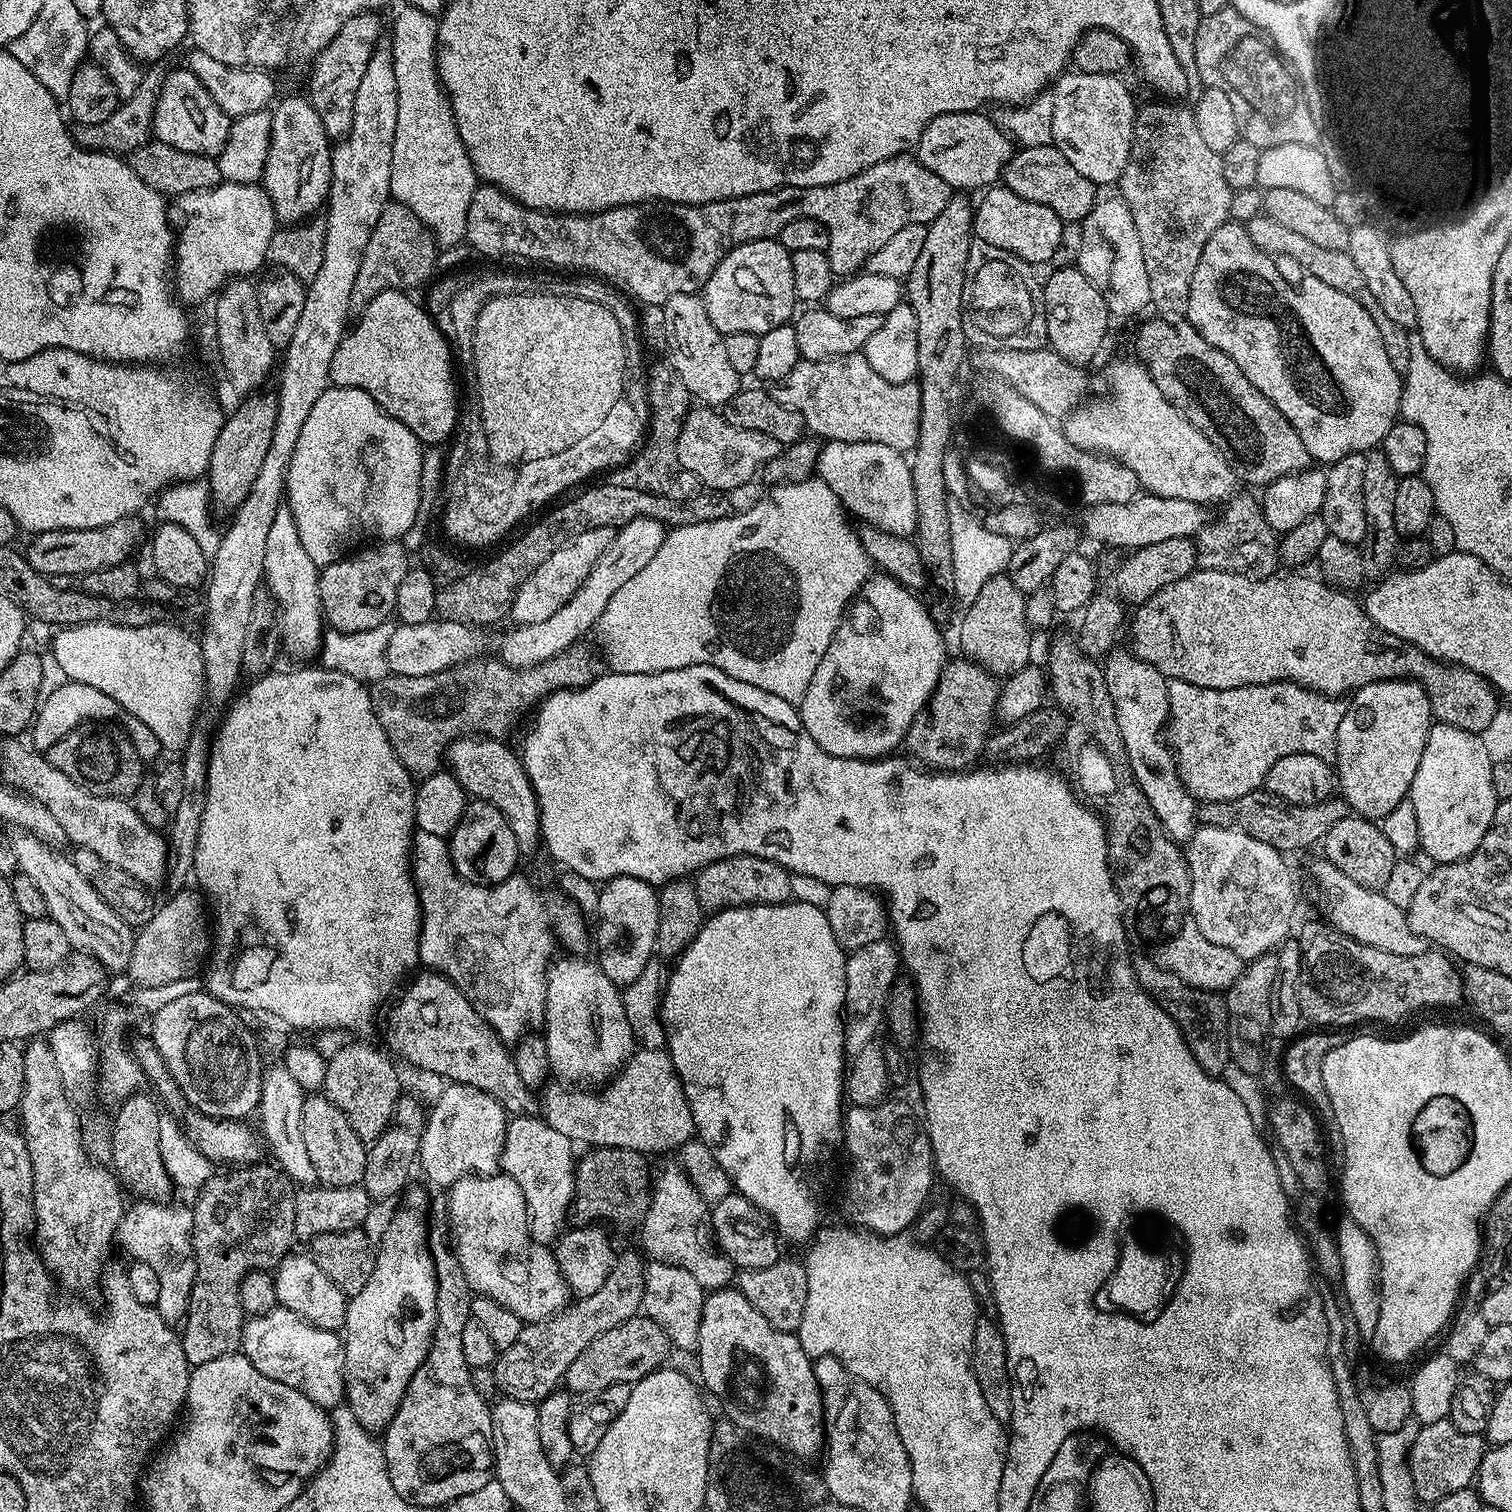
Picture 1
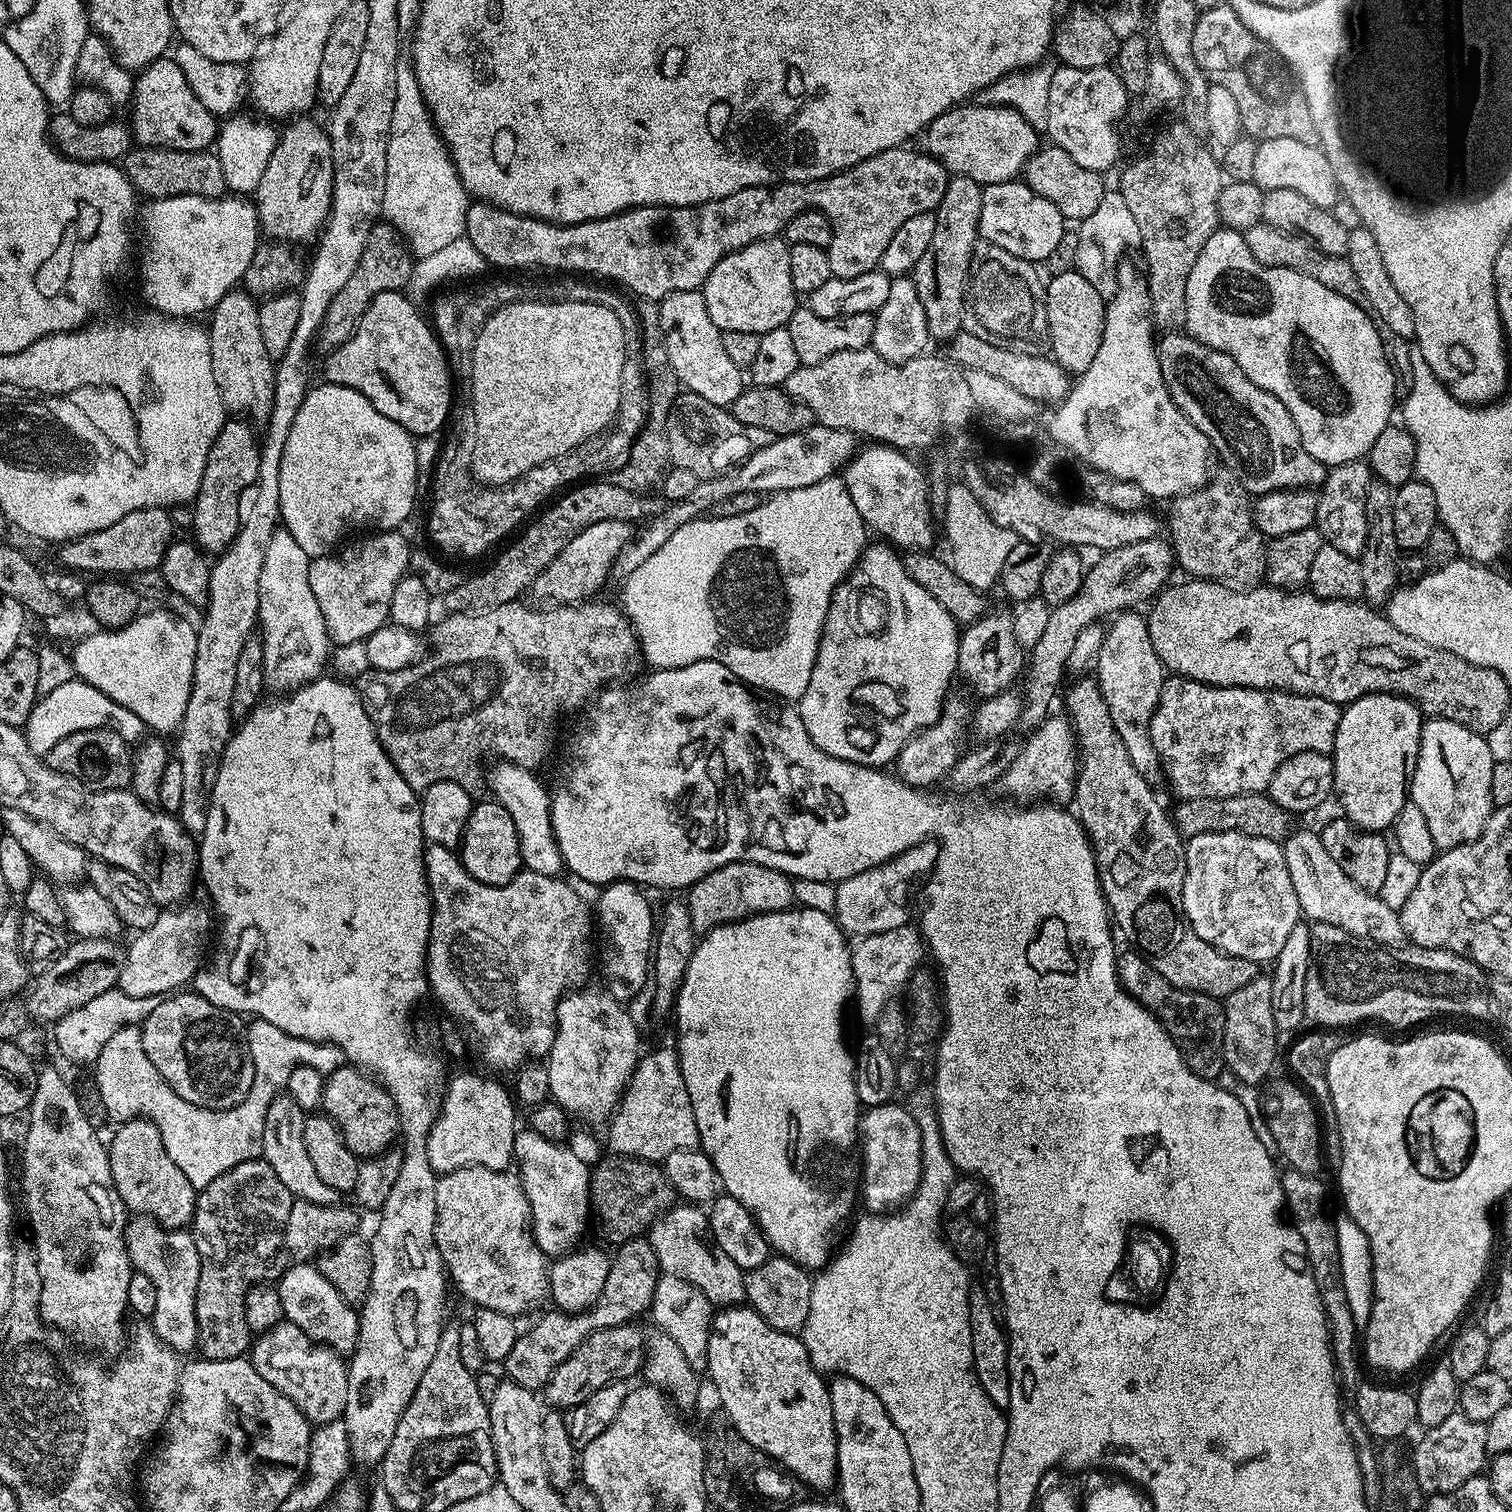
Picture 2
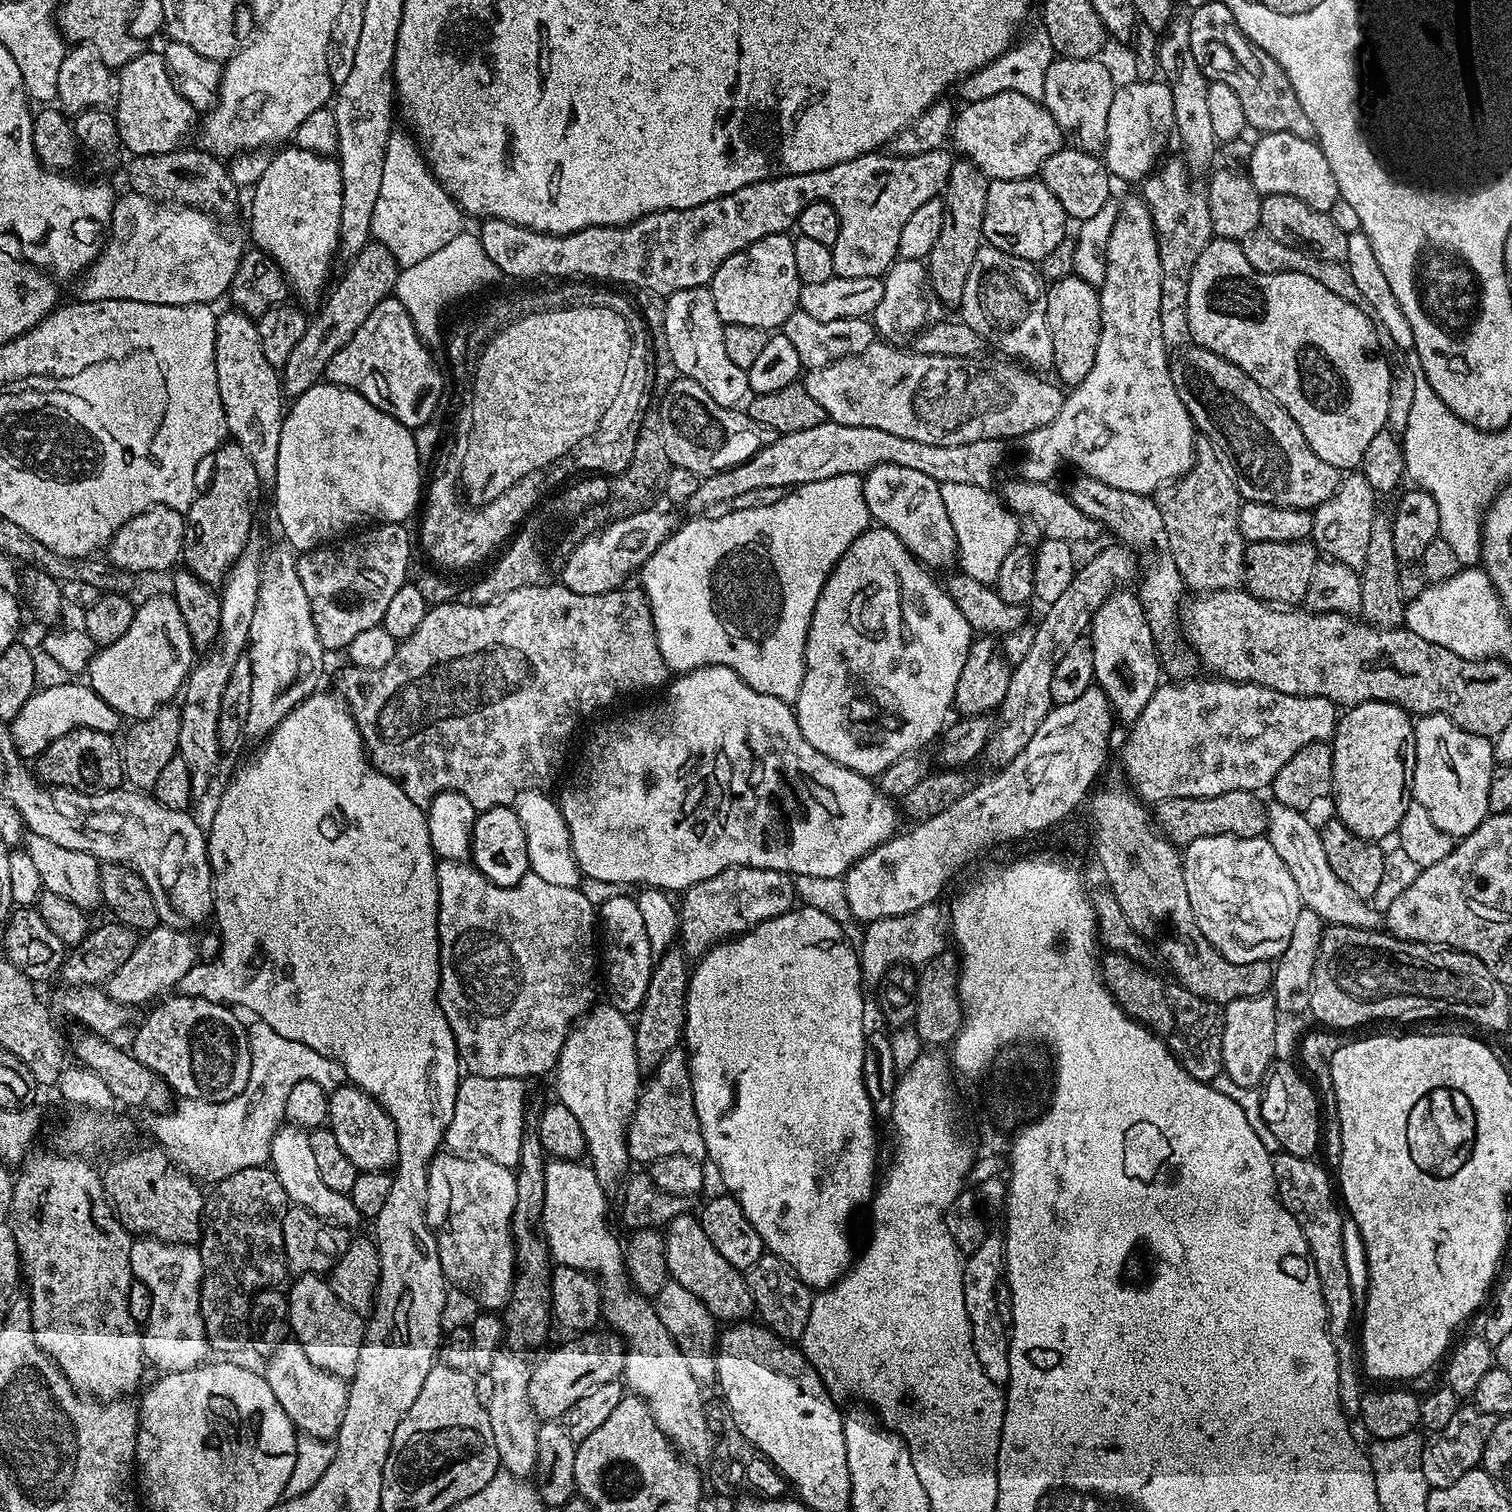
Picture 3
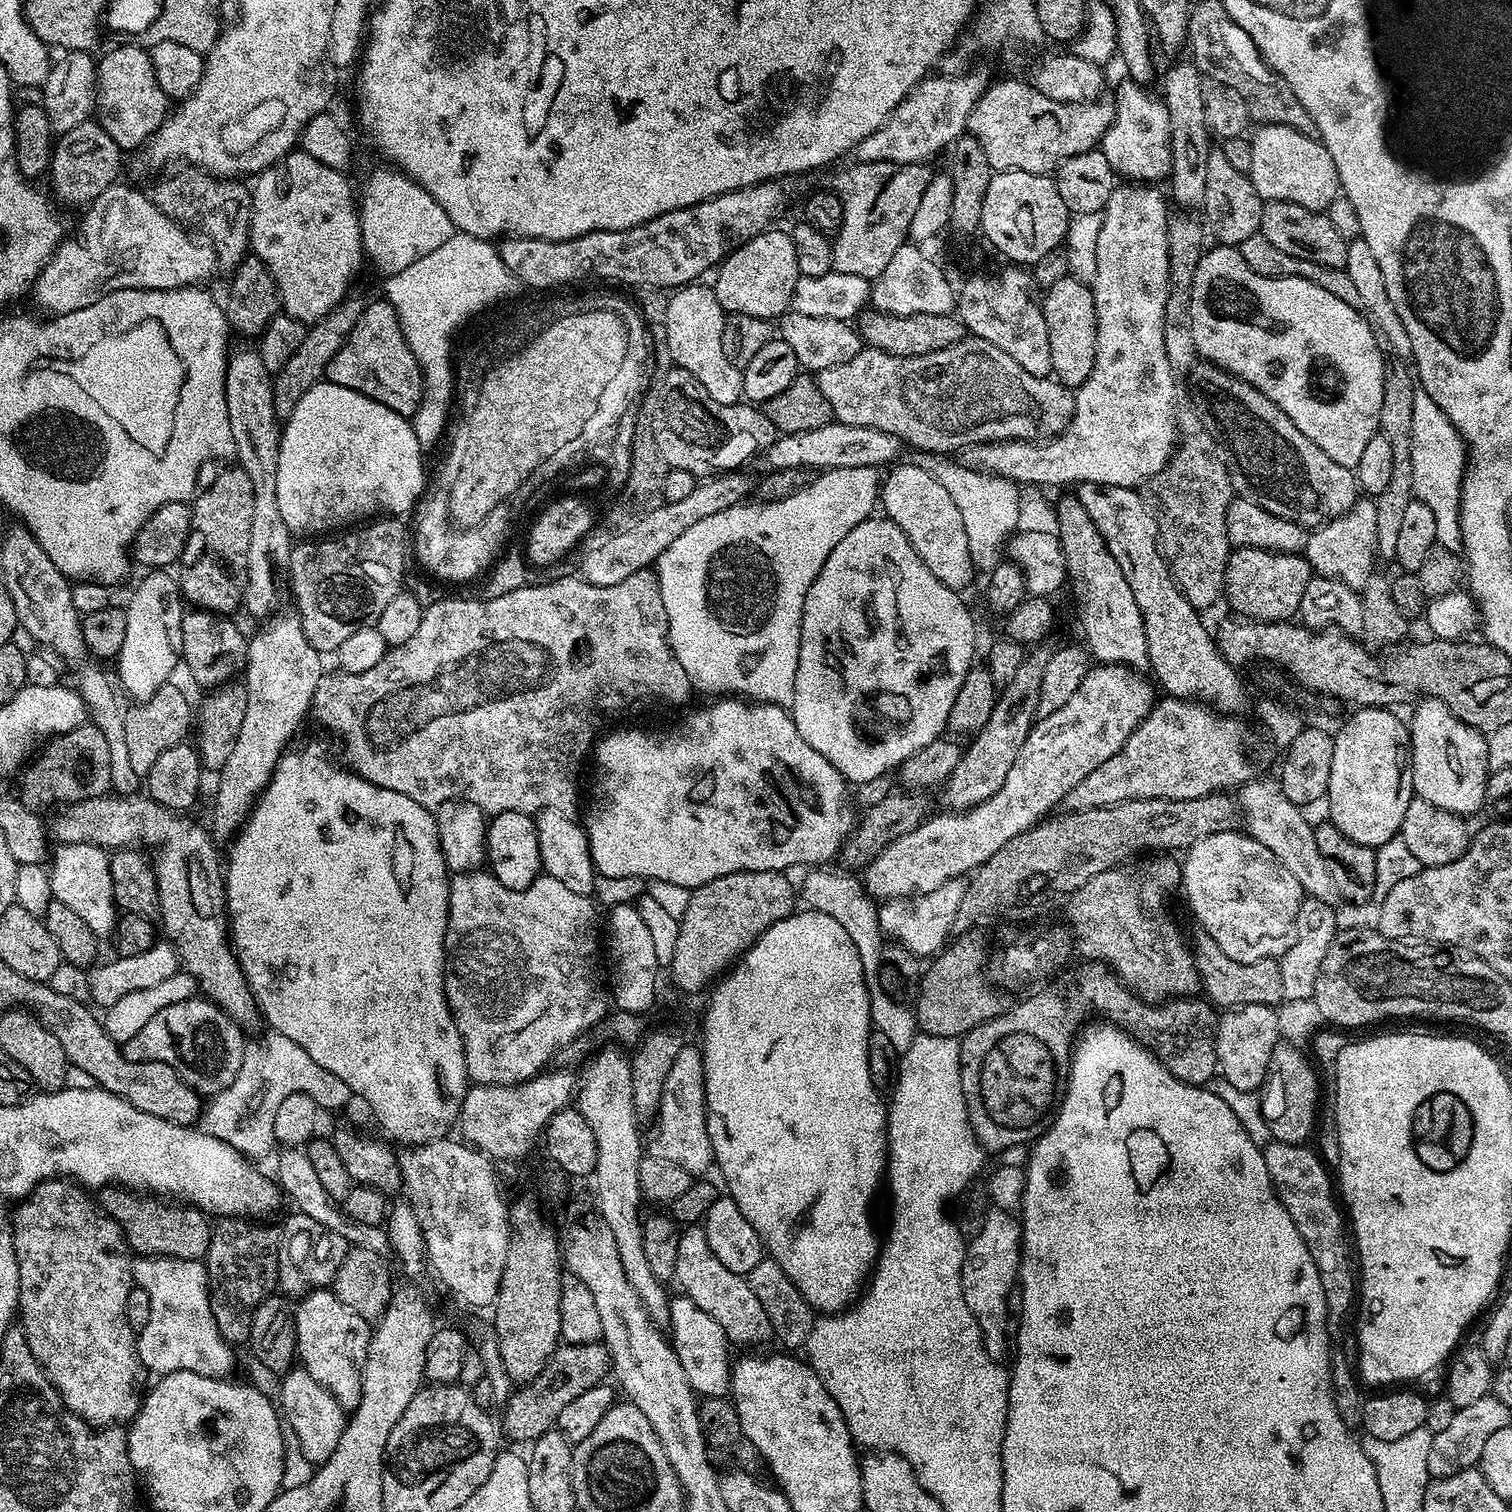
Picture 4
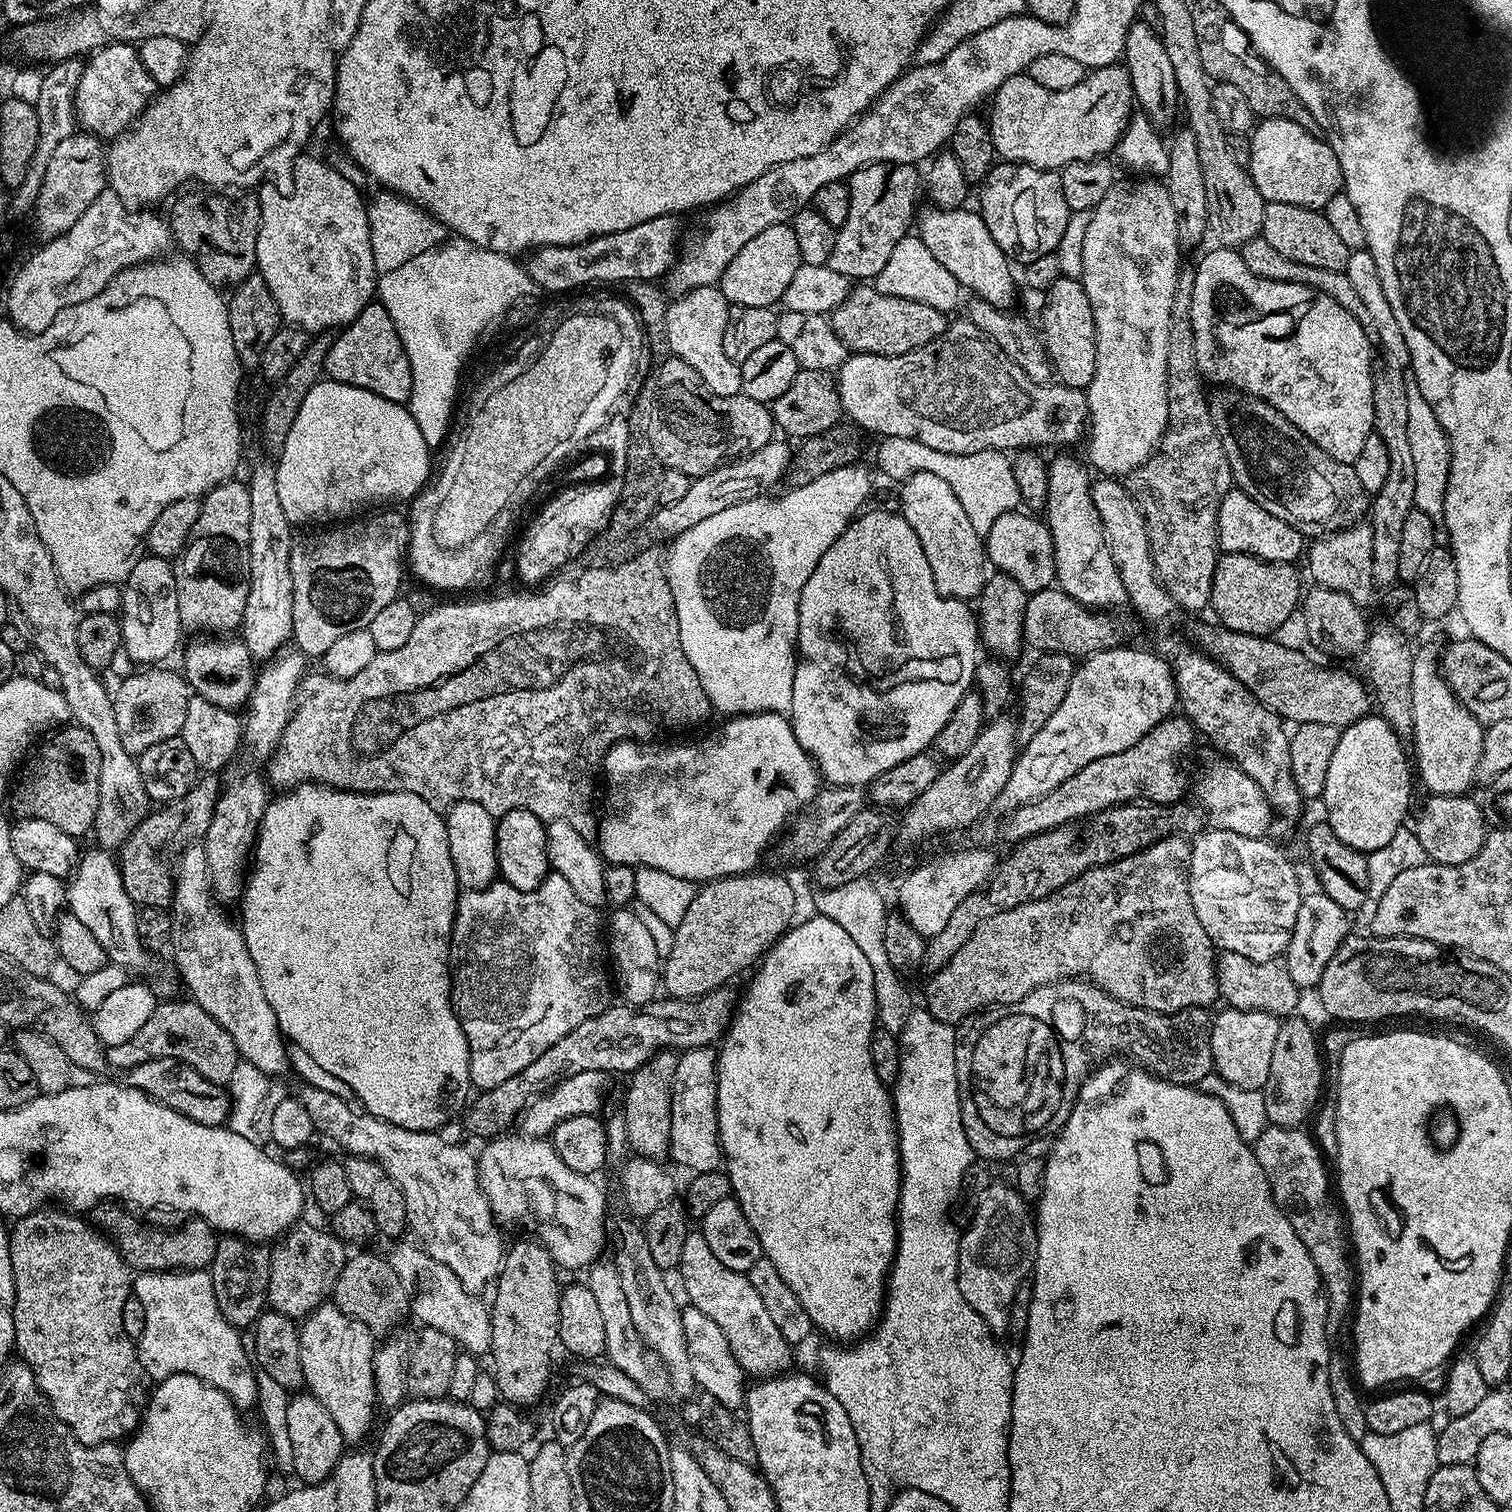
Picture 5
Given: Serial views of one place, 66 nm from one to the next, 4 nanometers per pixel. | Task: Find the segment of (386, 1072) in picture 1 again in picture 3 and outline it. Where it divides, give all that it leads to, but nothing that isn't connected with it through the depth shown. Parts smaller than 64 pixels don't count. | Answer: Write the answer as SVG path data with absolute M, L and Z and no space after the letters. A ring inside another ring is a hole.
M347 1082L330 1092L328 1097L328 1123L334 1139L338 1141L346 1158L354 1162L357 1173L387 1172L391 1173L398 1162L398 1134L390 1114L386 1114L379 1100Z

